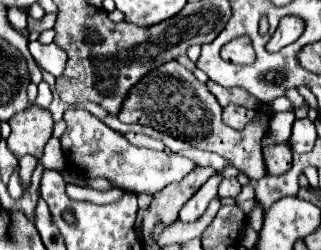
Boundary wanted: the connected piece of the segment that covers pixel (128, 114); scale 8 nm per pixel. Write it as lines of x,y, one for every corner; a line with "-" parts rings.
176,60
154,68
136,86
130,88
118,112
118,120
126,124
152,126
154,130
160,130
178,140
184,140
194,148
216,152
224,156
226,160
230,160
248,178
266,176
266,164
264,164
260,140
268,130
270,114
264,108
258,108
256,118
243,130
238,132
238,130
228,128
222,122
222,108
216,102
216,98
210,94
210,90
206,88
206,84
198,82
196,76
190,70
186,70
182,64
178,64

